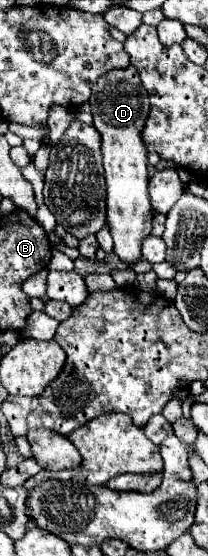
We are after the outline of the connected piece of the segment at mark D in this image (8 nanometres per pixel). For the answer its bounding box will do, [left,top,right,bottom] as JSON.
[90,66,152,266]

